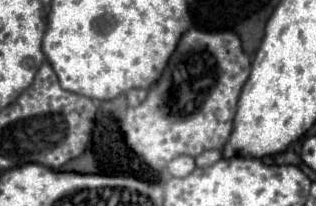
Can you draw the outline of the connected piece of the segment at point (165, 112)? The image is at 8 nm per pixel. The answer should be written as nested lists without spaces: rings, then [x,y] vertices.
[[[187,31],[161,79],[149,89],[147,99],[125,111],[121,129],[129,147],[143,159],[171,161],[179,155],[197,157],[209,149],[221,149],[229,135],[237,99],[251,71],[241,41],[229,31]]]

